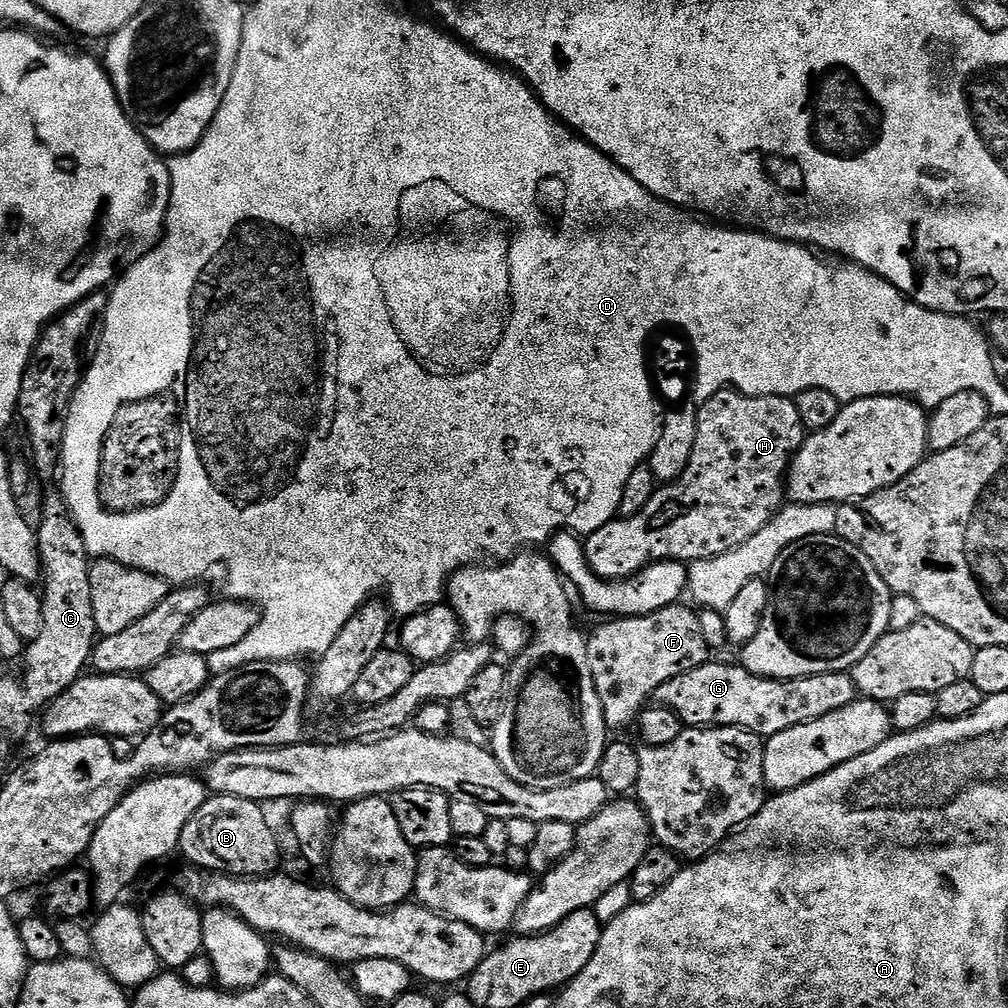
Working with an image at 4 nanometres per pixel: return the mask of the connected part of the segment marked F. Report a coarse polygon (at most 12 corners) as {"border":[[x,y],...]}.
{"border":[[677,602],[590,632],[609,729],[662,682],[709,663],[700,612]]}

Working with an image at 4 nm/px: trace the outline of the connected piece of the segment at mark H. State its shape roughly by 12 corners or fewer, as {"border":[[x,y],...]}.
{"border":[[795,399],[699,405],[677,480],[587,533],[603,580],[726,554],[786,503]]}

